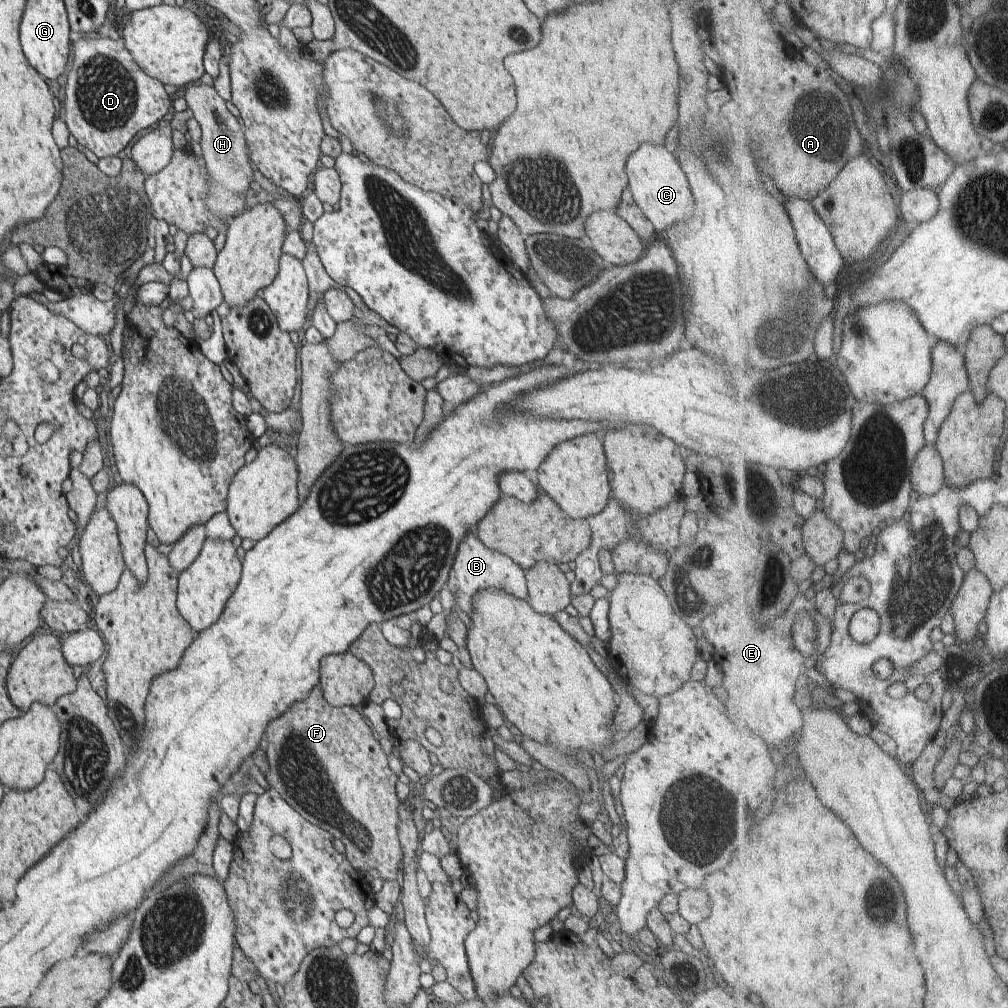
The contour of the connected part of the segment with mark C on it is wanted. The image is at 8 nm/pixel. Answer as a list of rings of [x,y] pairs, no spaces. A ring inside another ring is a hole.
[[[642,144],[628,160],[626,174],[629,178],[629,188],[635,203],[644,216],[655,226],[657,234],[665,235],[666,229],[682,222],[692,212],[692,194],[686,182],[684,172],[680,170],[674,156],[664,146]]]

